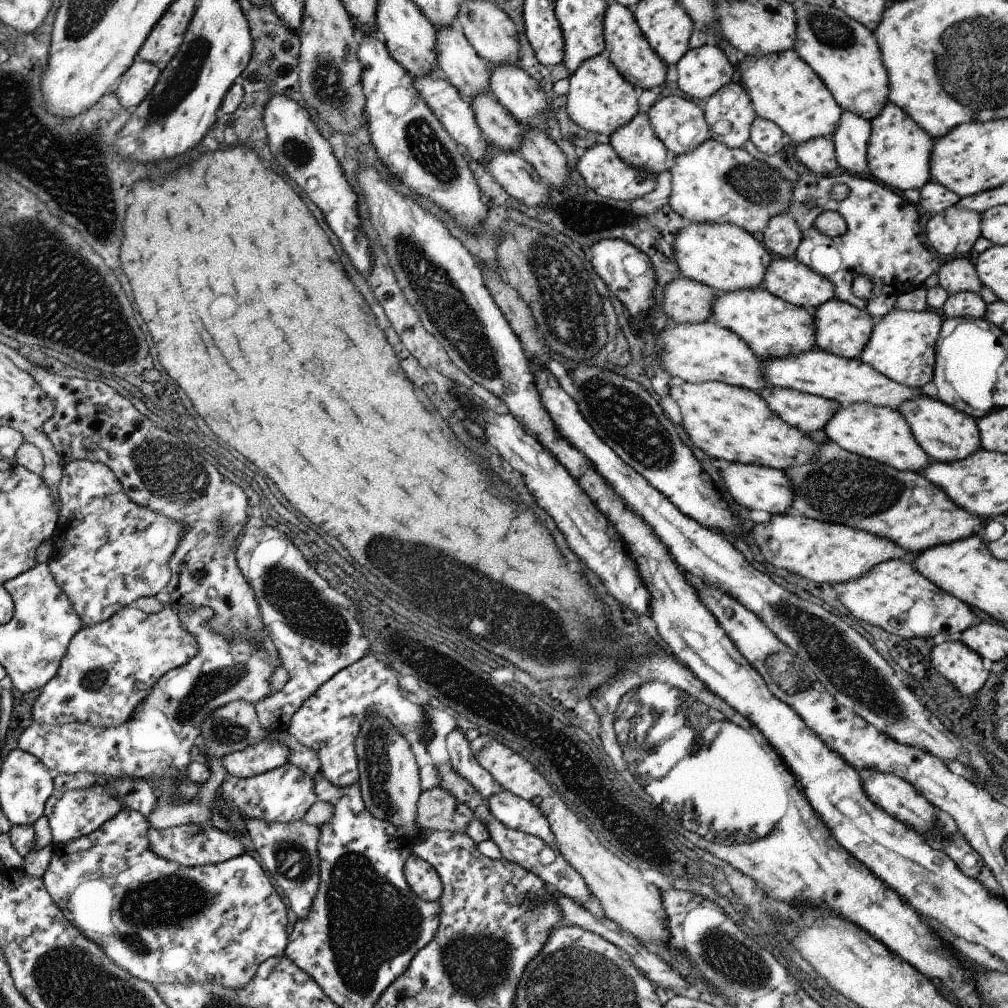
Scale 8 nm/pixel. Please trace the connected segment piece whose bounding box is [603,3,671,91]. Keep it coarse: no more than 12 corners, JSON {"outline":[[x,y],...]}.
{"outline":[[608,5],[604,53],[639,91],[671,77],[631,8]]}

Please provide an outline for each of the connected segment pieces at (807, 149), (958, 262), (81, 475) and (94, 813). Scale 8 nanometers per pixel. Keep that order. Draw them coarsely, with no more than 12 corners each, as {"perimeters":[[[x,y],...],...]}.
{"perimeters":[[[818,136],[798,144],[796,157],[816,174],[838,168],[834,144]],[[964,257],[942,262],[939,285],[950,295],[982,290],[975,265]],[[63,466],[47,565],[84,626],[171,582],[178,522]],[[110,788],[54,789],[43,815],[55,846],[124,810]]]}

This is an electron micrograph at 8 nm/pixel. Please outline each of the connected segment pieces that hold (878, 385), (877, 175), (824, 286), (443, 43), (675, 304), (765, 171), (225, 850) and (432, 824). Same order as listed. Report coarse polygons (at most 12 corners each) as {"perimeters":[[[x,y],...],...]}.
{"perimeters":[[[817,346],[764,361],[768,386],[898,410],[926,395]],[[888,102],[870,120],[871,178],[901,194],[931,181],[934,139]],[[774,256],[762,288],[813,311],[834,284],[796,258]],[[459,25],[437,31],[436,64],[463,99],[491,92],[490,64]],[[686,277],[664,288],[659,307],[676,324],[712,319],[717,293]],[[712,138],[674,158],[669,204],[763,233],[794,183]],[[203,825],[150,826],[160,858],[187,867],[244,853],[238,837]],[[434,787],[421,792],[418,824],[465,832],[474,812]]]}

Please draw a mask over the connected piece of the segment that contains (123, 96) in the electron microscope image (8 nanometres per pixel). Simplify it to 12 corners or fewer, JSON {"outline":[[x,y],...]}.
{"outline":[[140,60],[120,77],[114,92],[133,110],[151,94],[162,71]]}

